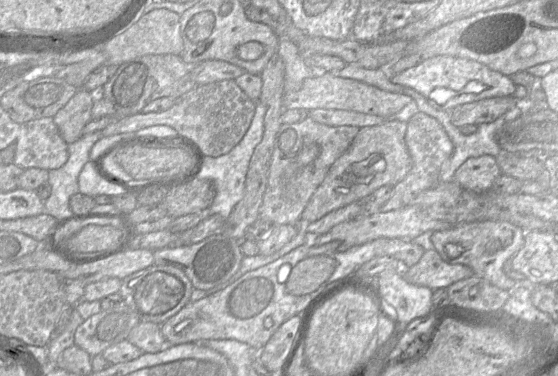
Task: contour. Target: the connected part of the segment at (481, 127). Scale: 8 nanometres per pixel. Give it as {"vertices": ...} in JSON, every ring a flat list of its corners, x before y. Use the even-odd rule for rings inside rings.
{"vertices":[[405,88,403,90,403,93,413,99,419,111,424,112,438,120,438,122,443,126,447,135,453,143,454,151,451,157,446,160,441,167,439,173,439,182,454,181,455,172,470,157,479,157,482,155,491,155,493,157,499,156,502,149,497,142,498,131,505,123,512,121,522,115,522,110,520,110,515,104,513,108,508,110,506,113,498,117,493,122,481,123,478,125,478,129,475,133,465,135,459,130,458,127,452,124,450,120,450,112,436,109,422,94,418,93,415,90]]}

